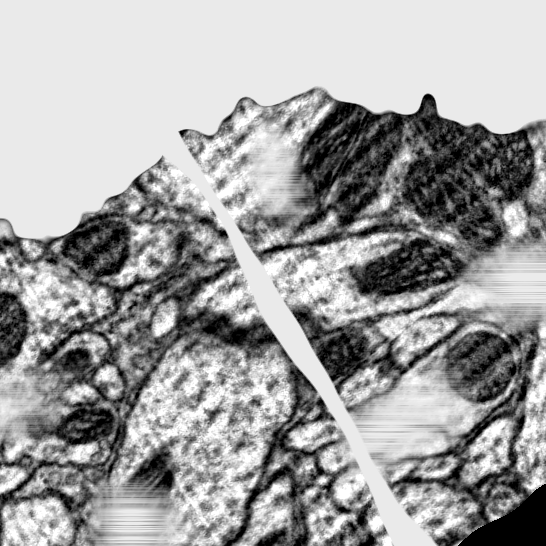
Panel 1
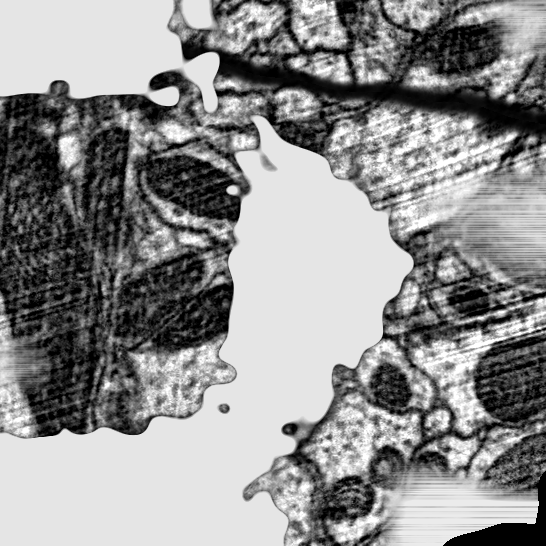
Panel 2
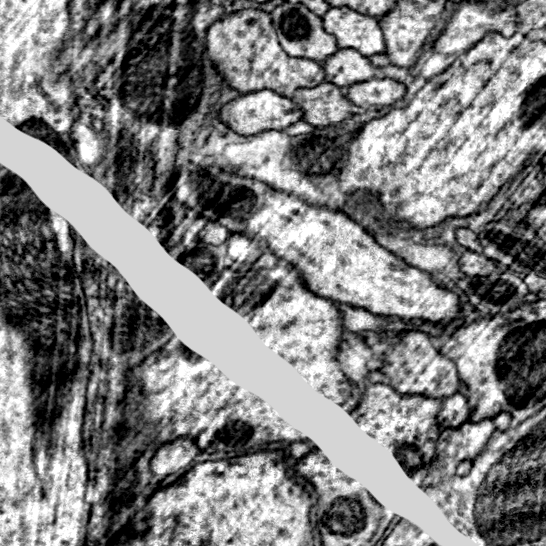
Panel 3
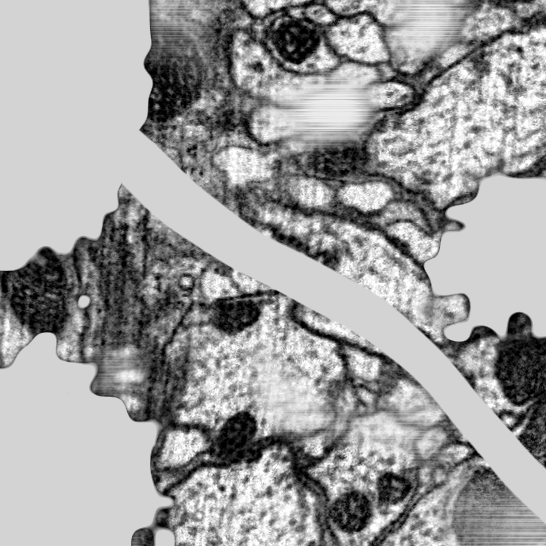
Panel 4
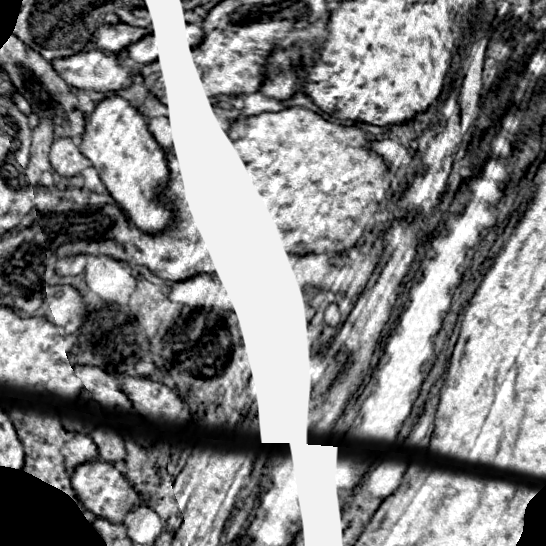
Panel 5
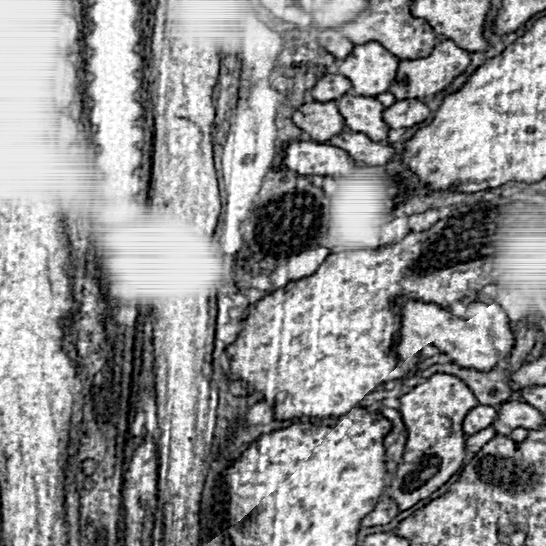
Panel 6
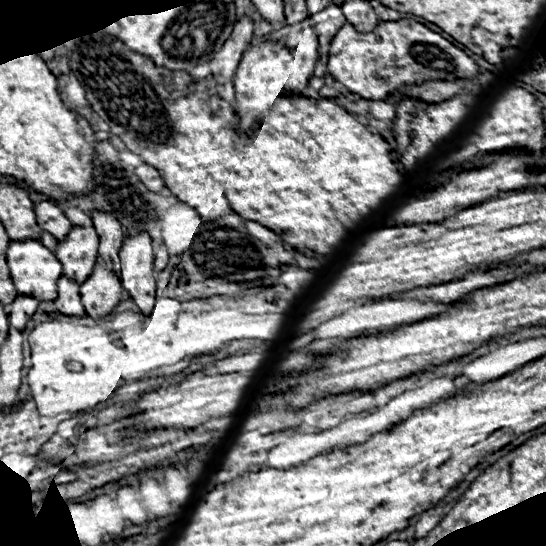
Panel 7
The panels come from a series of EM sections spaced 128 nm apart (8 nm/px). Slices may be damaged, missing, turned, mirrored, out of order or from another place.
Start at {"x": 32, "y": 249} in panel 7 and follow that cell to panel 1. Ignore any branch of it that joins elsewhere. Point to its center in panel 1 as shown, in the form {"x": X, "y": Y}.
{"x": 354, "y": 486}

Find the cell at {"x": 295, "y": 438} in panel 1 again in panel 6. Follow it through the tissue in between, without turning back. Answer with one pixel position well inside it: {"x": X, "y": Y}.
{"x": 405, "y": 113}

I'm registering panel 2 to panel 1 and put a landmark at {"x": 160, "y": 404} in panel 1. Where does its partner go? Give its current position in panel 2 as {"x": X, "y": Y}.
{"x": 418, "y": 209}

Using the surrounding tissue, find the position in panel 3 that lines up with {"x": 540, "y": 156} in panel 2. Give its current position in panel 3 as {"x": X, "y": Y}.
{"x": 542, "y": 175}

